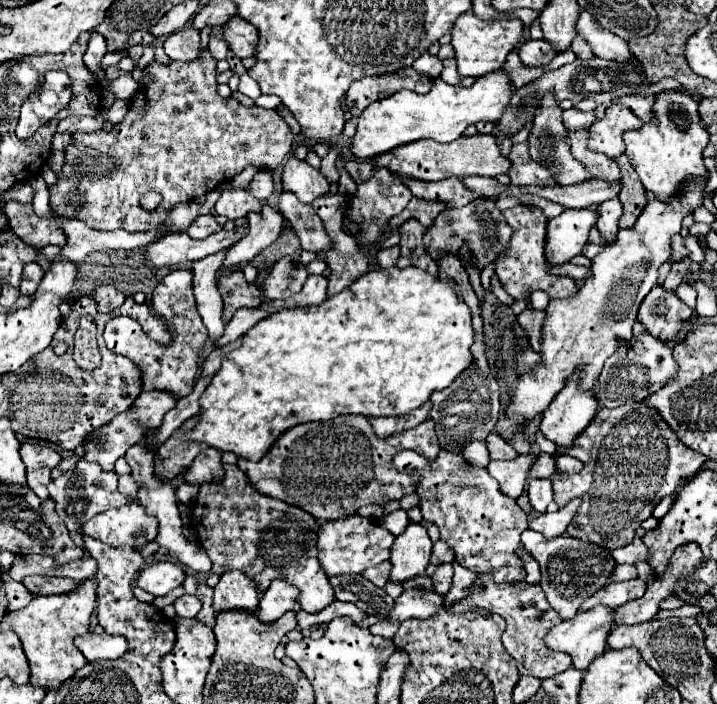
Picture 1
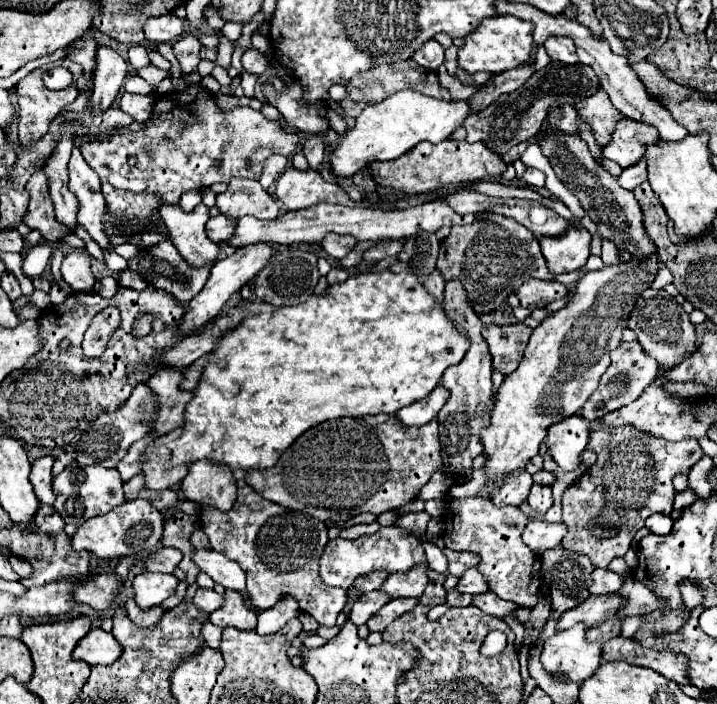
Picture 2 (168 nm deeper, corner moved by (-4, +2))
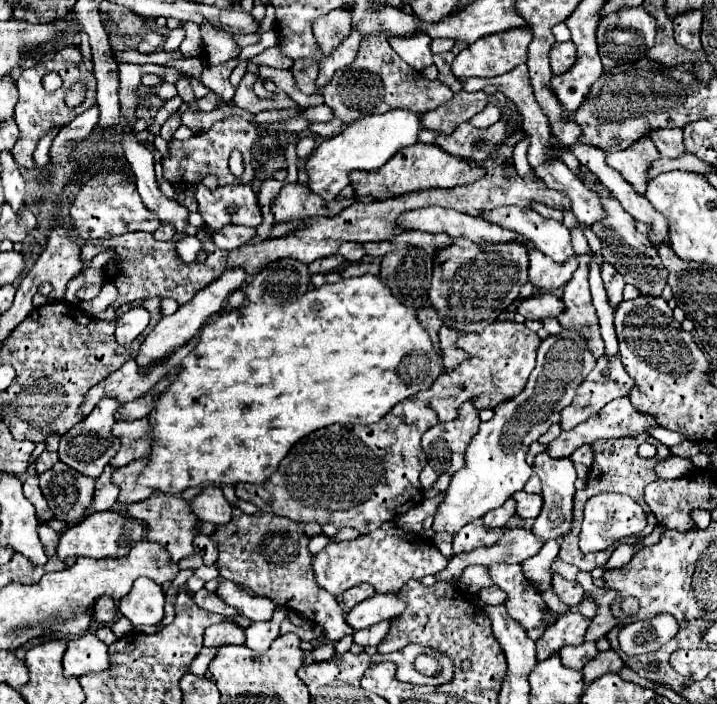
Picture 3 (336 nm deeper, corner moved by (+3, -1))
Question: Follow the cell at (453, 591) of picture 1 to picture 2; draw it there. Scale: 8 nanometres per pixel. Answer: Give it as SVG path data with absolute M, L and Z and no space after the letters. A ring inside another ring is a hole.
M487 591L487 595L475 595L473 605L479 607L483 613L493 615L493 617L499 617L499 619L503 619L503 617L507 617L507 615L513 617L513 611L517 609L515 603L499 599L493 591Z

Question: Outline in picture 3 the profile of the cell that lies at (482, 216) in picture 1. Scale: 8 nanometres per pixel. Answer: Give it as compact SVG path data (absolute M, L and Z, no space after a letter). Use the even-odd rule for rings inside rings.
M454 240L448 250L434 256L430 302L438 310L440 320L460 332L476 332L482 324L494 322L508 308L528 282L528 250L518 242L482 242Z

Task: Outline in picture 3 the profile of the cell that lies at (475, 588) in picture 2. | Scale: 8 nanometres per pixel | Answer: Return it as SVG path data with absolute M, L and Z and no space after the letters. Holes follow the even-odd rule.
M488 586L488 588L480 588L476 598L482 602L482 604L502 604L506 600L506 594L504 590L500 590L498 586Z

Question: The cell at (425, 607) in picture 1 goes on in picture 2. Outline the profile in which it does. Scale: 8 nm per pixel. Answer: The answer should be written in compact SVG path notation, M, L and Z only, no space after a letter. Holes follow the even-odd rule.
M395 599L395 601L383 605L383 607L367 621L369 631L379 631L379 633L383 633L385 627L387 627L391 621L395 621L395 619L401 617L403 613L411 611L417 603L419 603L419 601L415 601L415 599Z

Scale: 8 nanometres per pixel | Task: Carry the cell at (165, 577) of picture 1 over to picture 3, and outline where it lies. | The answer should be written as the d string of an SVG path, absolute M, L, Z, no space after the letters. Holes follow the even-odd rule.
M138 578L132 590L118 602L118 610L134 626L154 626L164 616L164 588L150 578Z

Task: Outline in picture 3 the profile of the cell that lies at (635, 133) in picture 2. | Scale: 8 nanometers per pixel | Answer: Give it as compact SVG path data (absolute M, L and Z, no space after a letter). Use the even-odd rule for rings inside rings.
M644 136L644 138L636 140L630 148L608 154L606 162L614 170L618 170L620 176L624 180L628 180L638 194L644 194L646 186L648 186L646 172L648 172L650 162L654 162L656 158L660 158L660 154L658 154L654 142L650 140L650 136Z

